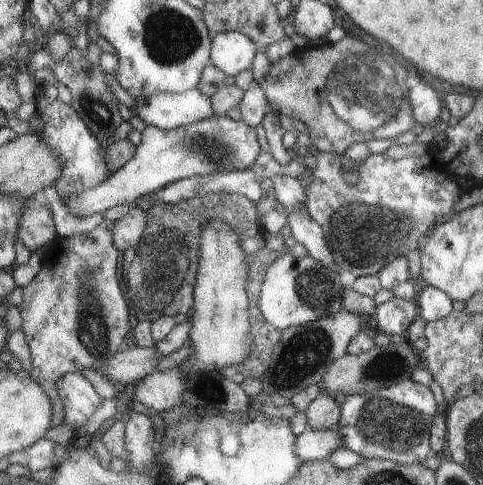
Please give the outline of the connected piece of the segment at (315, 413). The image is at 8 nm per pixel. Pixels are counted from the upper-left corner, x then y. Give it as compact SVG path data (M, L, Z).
M318 394L307 406L303 412L306 418L306 428L313 430L327 430L335 427L339 420L340 406L337 406L334 398Z

